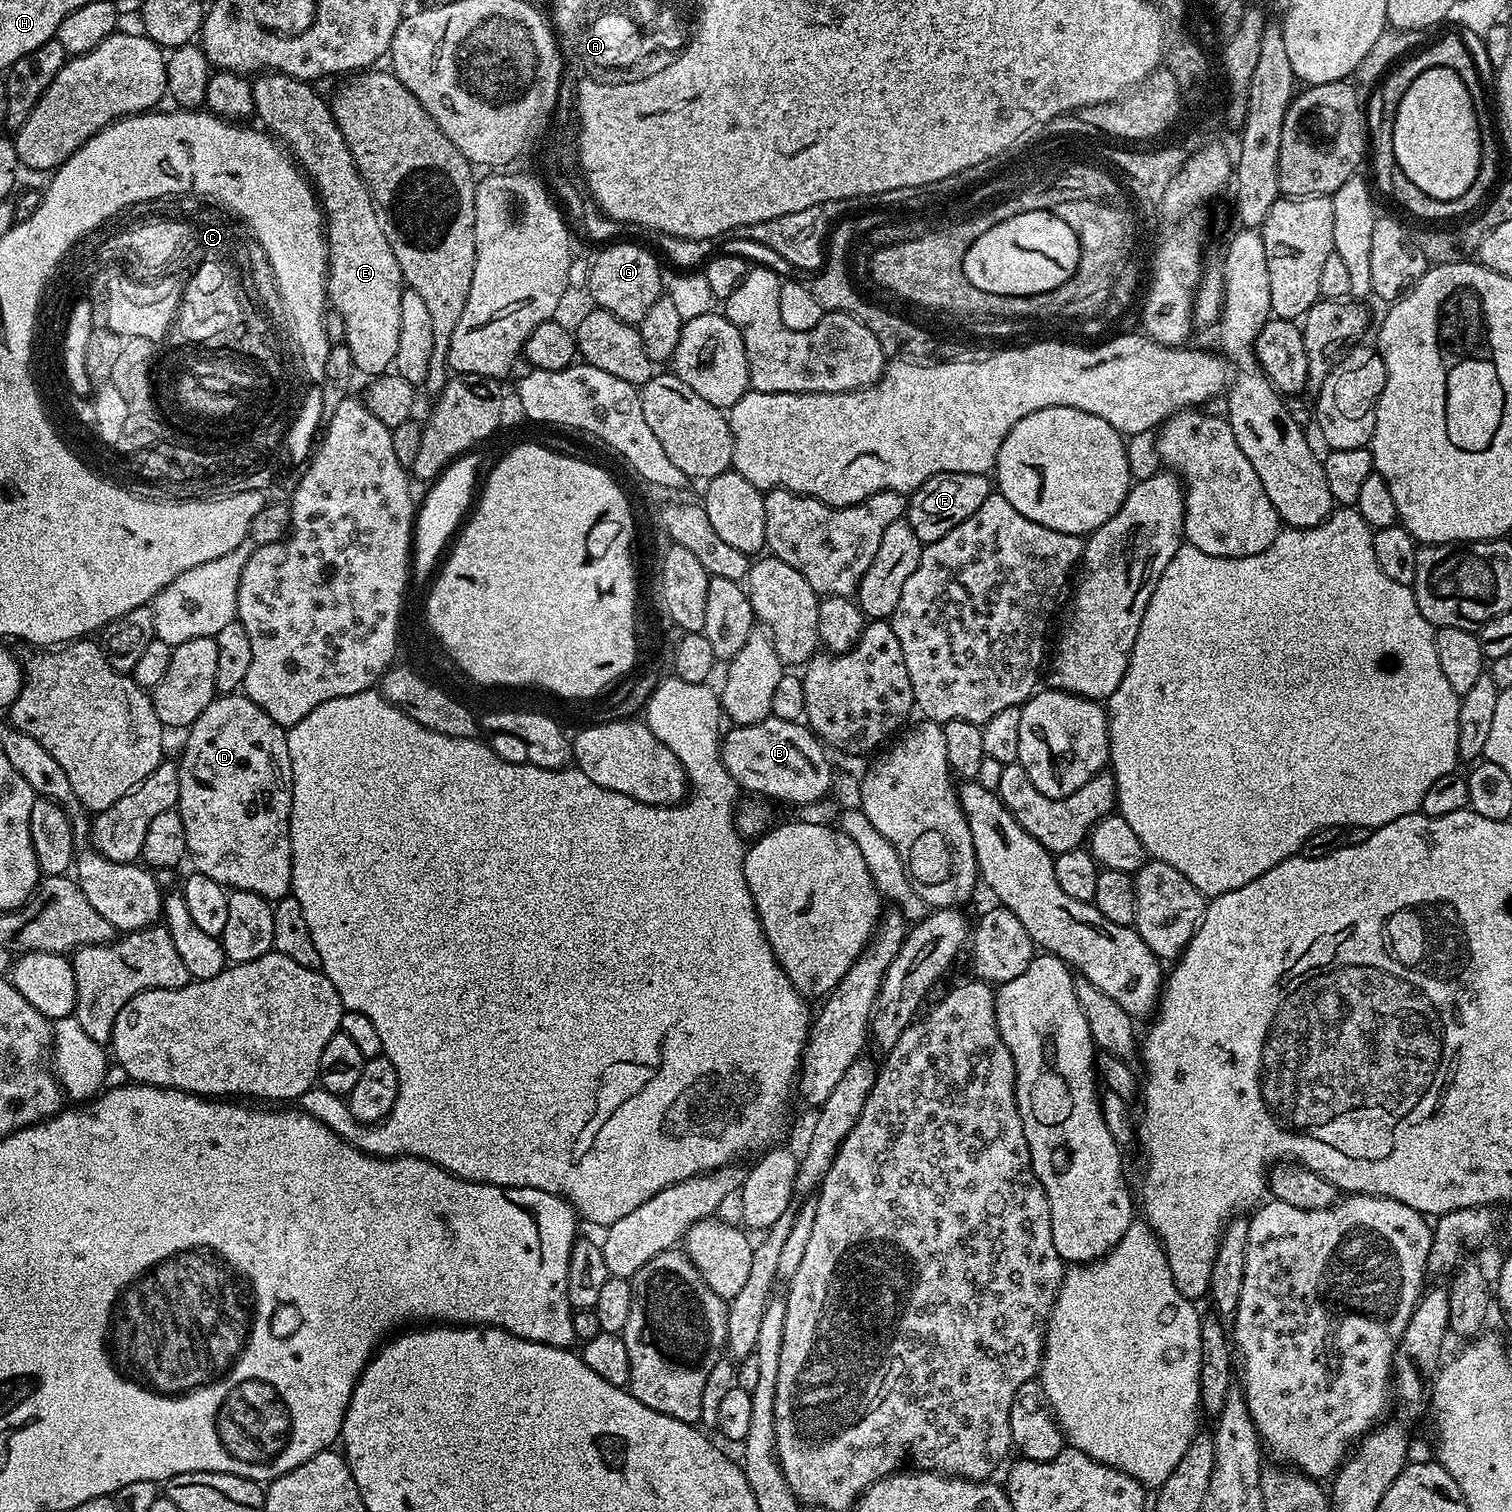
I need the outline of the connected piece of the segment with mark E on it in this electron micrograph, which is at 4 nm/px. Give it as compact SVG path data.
M281 72L257 75L252 80L255 115L281 145L290 149L318 193L326 217L330 257L328 302L344 319L342 340L354 358L357 373L375 378L393 367L398 354L404 275L390 250L380 213L356 169L346 138L342 138L342 130L334 122L329 101L312 88L315 87L309 81L283 76Z

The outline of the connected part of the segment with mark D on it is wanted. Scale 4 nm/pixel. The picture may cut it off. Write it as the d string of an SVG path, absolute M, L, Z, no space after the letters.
M220 694L198 714L192 727L187 729L188 741L184 744L184 753L178 759L178 802L176 808L182 818L182 826L186 834L187 855L192 856L195 871L206 874L206 878L214 878L214 882L223 884L229 890L253 892L263 896L269 902L281 900L292 890L292 851L288 837L288 819L292 809L292 763L288 753L288 738L285 729L270 718L258 705L243 694Z

